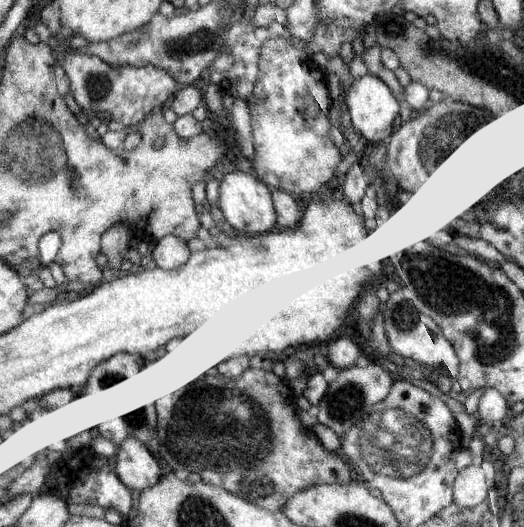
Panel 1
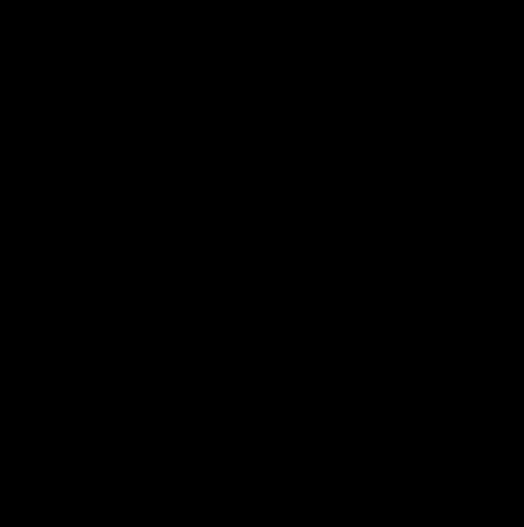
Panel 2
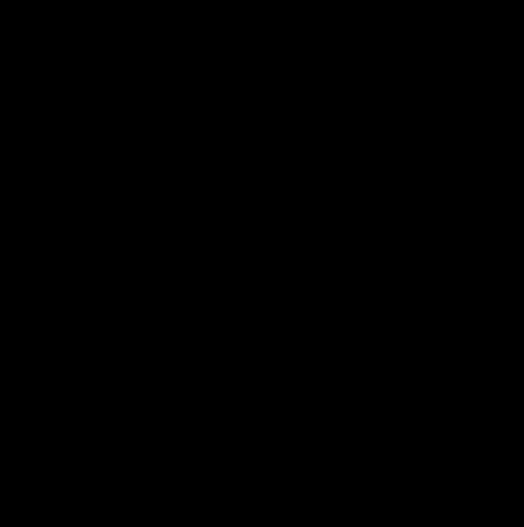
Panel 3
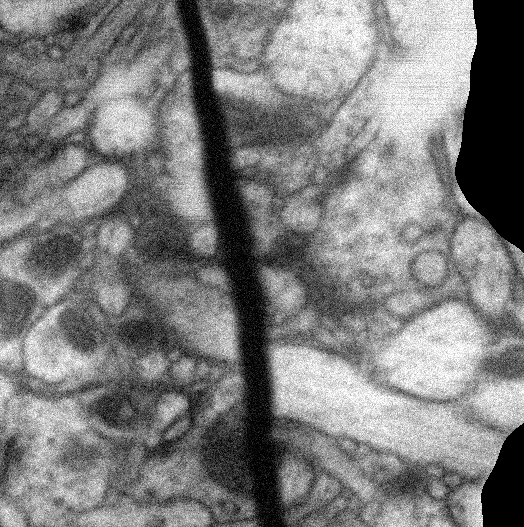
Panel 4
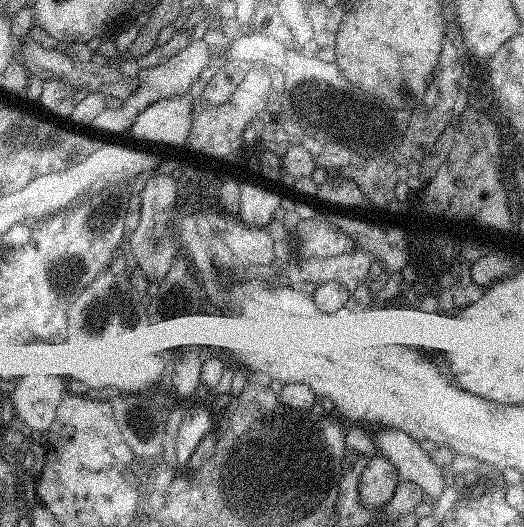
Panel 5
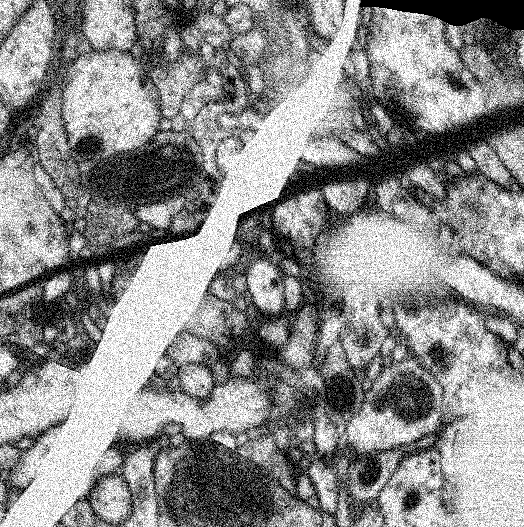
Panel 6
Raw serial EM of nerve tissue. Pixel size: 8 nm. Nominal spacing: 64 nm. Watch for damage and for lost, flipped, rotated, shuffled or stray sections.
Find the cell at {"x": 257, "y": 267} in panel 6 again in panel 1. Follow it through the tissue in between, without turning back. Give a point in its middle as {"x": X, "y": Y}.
{"x": 248, "y": 207}

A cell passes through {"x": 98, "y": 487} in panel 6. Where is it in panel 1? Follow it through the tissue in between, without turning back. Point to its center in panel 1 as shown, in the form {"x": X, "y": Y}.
{"x": 136, "y": 468}

